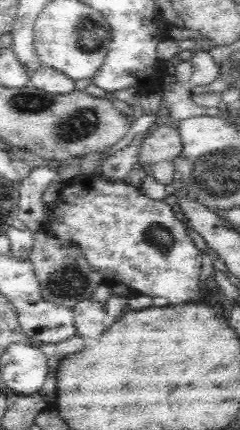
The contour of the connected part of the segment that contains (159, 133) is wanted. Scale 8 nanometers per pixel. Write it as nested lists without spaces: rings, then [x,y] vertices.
[[[167,123],[155,126],[140,150],[141,164],[157,164],[161,161],[173,161],[181,156],[183,141],[179,129]]]

